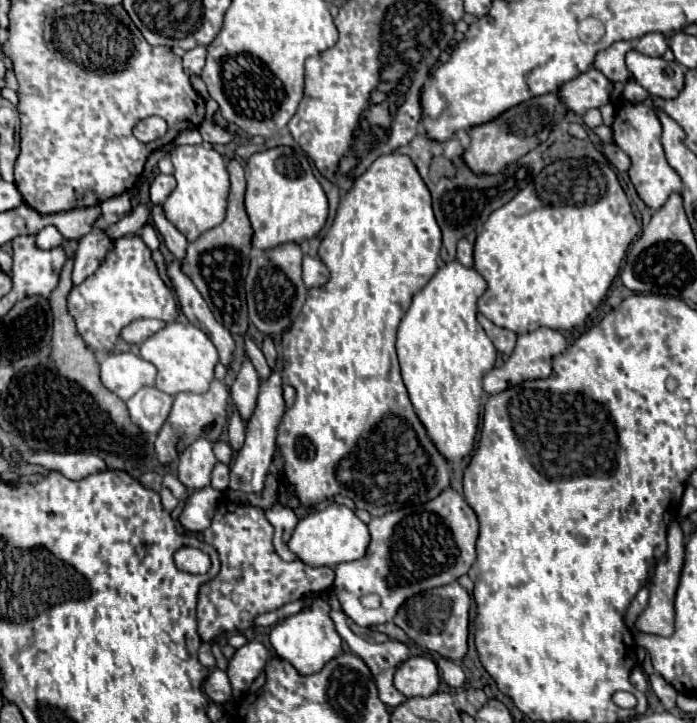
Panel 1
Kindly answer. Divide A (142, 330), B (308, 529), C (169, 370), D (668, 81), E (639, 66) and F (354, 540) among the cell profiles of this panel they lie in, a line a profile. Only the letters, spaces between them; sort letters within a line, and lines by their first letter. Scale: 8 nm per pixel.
A
B F
C
D E

